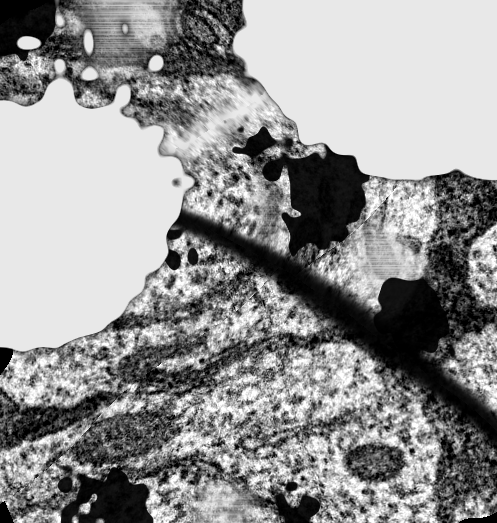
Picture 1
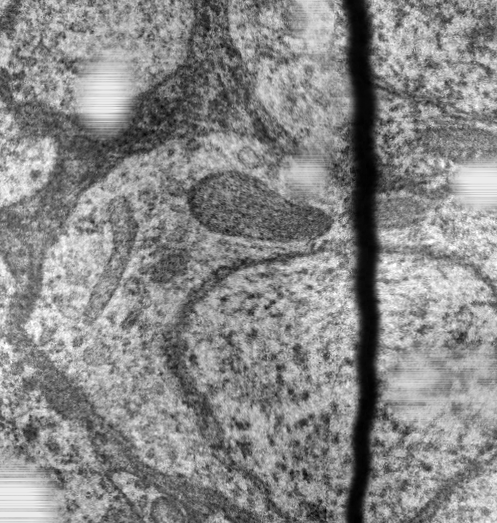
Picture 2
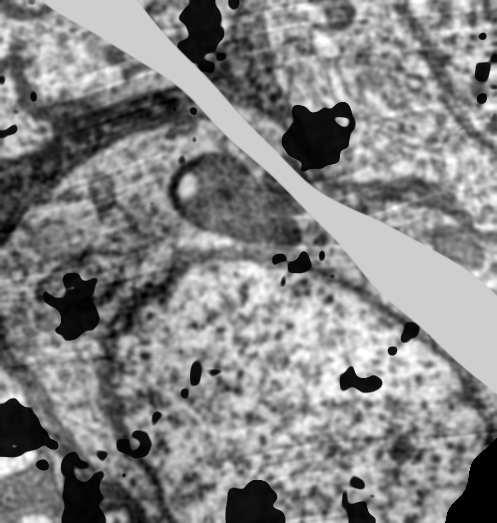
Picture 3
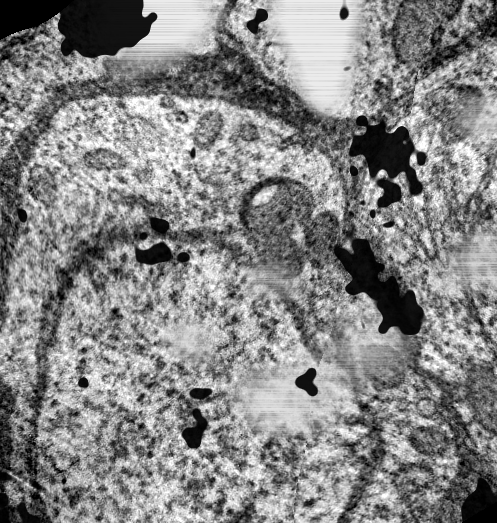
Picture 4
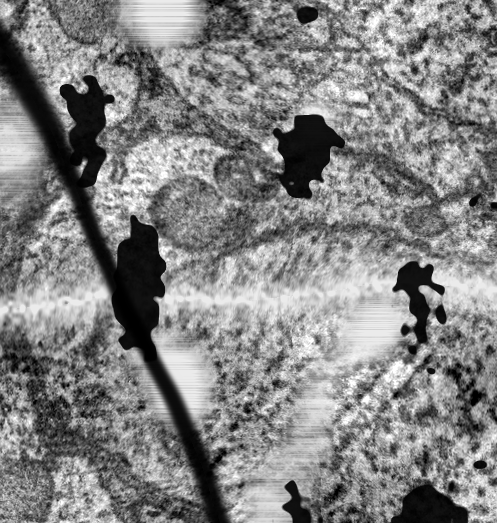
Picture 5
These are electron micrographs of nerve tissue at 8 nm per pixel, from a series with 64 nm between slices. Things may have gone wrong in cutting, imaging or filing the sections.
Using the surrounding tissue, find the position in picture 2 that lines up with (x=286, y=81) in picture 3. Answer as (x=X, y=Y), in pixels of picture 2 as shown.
(x=264, y=98)

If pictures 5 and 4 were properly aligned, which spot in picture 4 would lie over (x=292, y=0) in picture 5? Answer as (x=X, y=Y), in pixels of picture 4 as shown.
(x=486, y=149)

